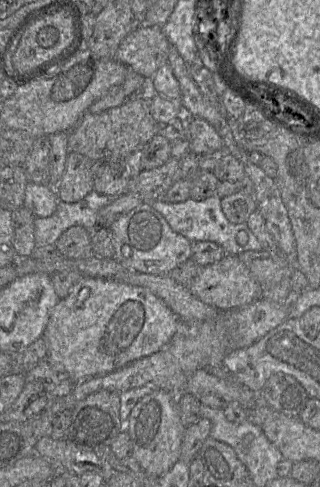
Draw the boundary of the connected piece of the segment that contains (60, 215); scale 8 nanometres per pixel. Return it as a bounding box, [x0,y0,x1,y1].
[35,191,117,245]

